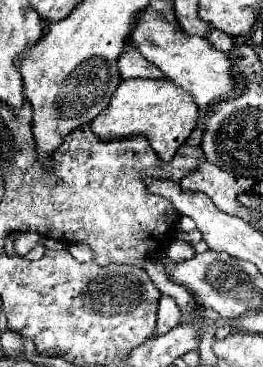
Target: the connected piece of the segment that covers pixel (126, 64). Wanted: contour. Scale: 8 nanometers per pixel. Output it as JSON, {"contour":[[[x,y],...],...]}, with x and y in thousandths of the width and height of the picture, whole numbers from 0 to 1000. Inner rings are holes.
{"contour":[[[475,136],[452,158],[452,196],[460,196],[460,213],[468,218],[490,218],[490,213],[627,213],[620,196],[559,169],[521,136]]]}

